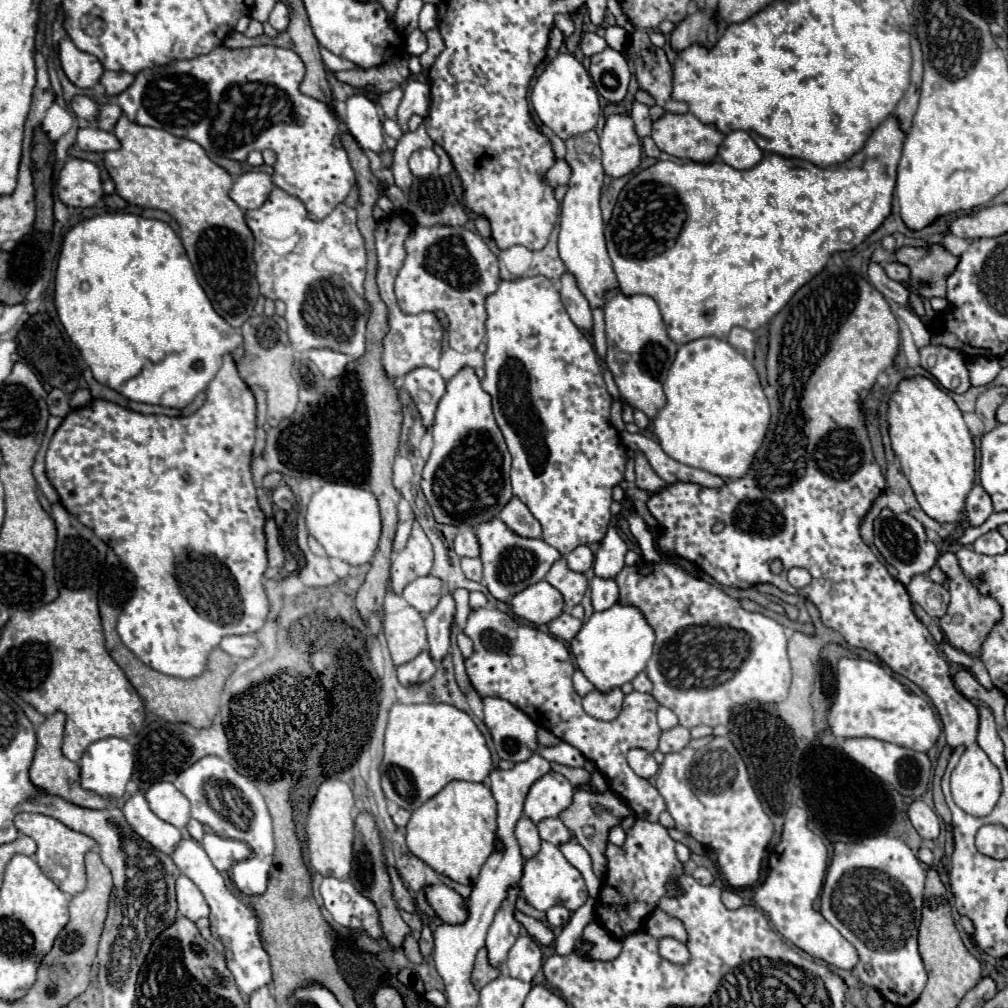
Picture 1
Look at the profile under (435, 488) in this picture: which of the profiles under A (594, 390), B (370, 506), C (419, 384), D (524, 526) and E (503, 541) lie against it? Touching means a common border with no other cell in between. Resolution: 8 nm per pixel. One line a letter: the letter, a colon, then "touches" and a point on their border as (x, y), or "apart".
A: touches (501, 433)
B: apart
C: touches (437, 405)
D: touches (503, 506)
E: touches (485, 521)

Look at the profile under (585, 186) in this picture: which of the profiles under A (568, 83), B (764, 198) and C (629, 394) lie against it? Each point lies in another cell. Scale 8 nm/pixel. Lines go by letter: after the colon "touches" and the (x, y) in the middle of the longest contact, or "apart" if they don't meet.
A: touches (579, 133)
B: touches (609, 256)
C: touches (604, 293)

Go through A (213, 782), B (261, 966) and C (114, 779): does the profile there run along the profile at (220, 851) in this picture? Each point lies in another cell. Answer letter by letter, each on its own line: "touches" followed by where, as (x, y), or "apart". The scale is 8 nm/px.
A: touches (239, 841)
B: touches (211, 860)
C: apart

